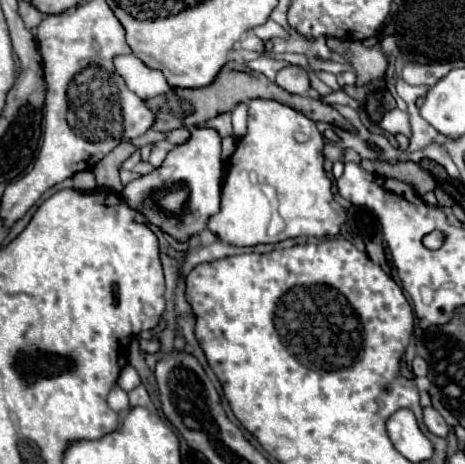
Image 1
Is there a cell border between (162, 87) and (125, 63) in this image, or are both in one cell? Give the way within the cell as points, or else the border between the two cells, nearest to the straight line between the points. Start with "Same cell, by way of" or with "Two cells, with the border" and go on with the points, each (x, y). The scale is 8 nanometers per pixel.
Same cell, by way of (142, 79)

